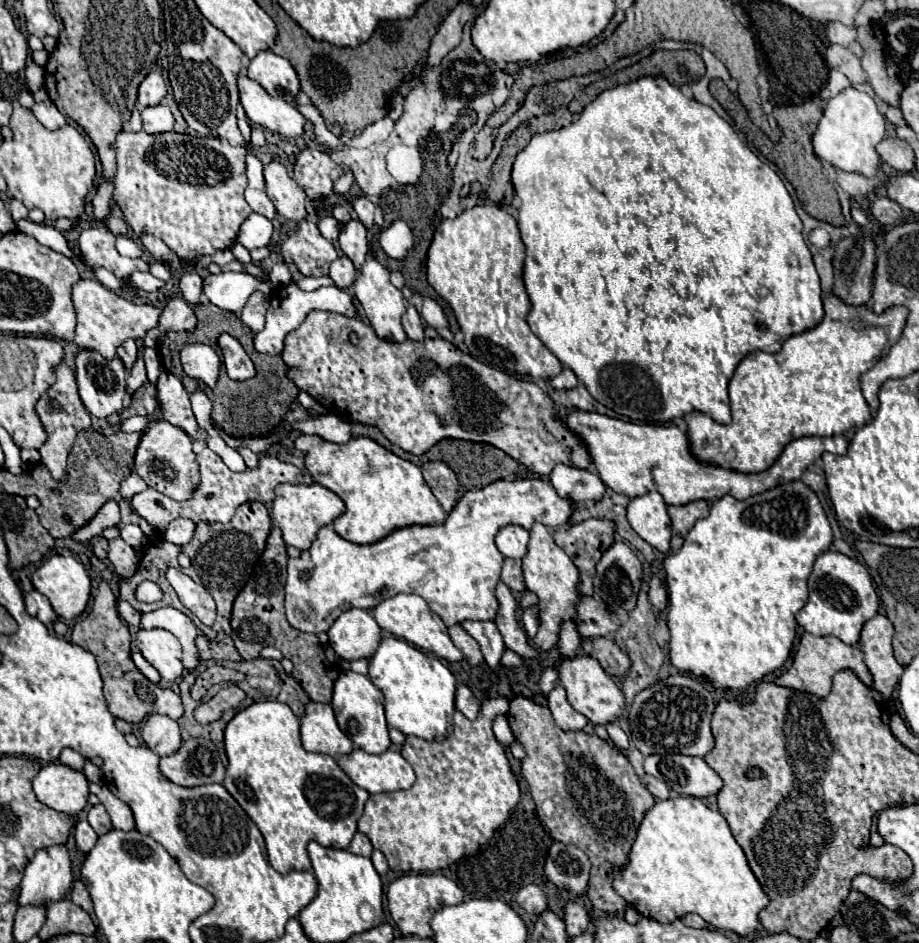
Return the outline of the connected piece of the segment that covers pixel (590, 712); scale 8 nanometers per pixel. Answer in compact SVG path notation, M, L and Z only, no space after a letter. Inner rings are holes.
M578 655L572 661L560 661L556 667L558 679L568 693L570 705L582 713L592 725L608 725L614 723L624 709L624 693L614 683L614 679L600 667L600 663L588 655Z

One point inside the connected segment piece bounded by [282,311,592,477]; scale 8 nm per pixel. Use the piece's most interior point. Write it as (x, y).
(417, 394)

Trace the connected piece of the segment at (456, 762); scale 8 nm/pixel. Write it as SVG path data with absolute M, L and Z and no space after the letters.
M484 699L476 721L468 721L460 711L453 714L452 733L441 741L424 741L420 737L406 737L402 745L402 757L412 765L416 781L406 791L376 793L366 801L364 815L358 821L358 831L364 833L372 847L382 851L390 869L396 873L432 873L444 869L464 855L474 855L484 847L492 833L508 819L510 811L520 801L518 781L510 771L508 759L492 733L492 717L508 713L508 699Z

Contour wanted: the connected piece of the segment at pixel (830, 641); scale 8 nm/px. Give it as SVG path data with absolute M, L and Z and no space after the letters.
M804 633L800 639L800 645L798 645L798 651L794 655L792 667L786 673L782 673L780 677L776 677L776 685L806 691L806 693L812 693L818 697L826 697L830 693L834 673L838 673L842 669L854 671L864 685L872 687L872 675L870 675L868 667L864 665L864 653L858 647L846 645L838 637L816 637L816 635Z

